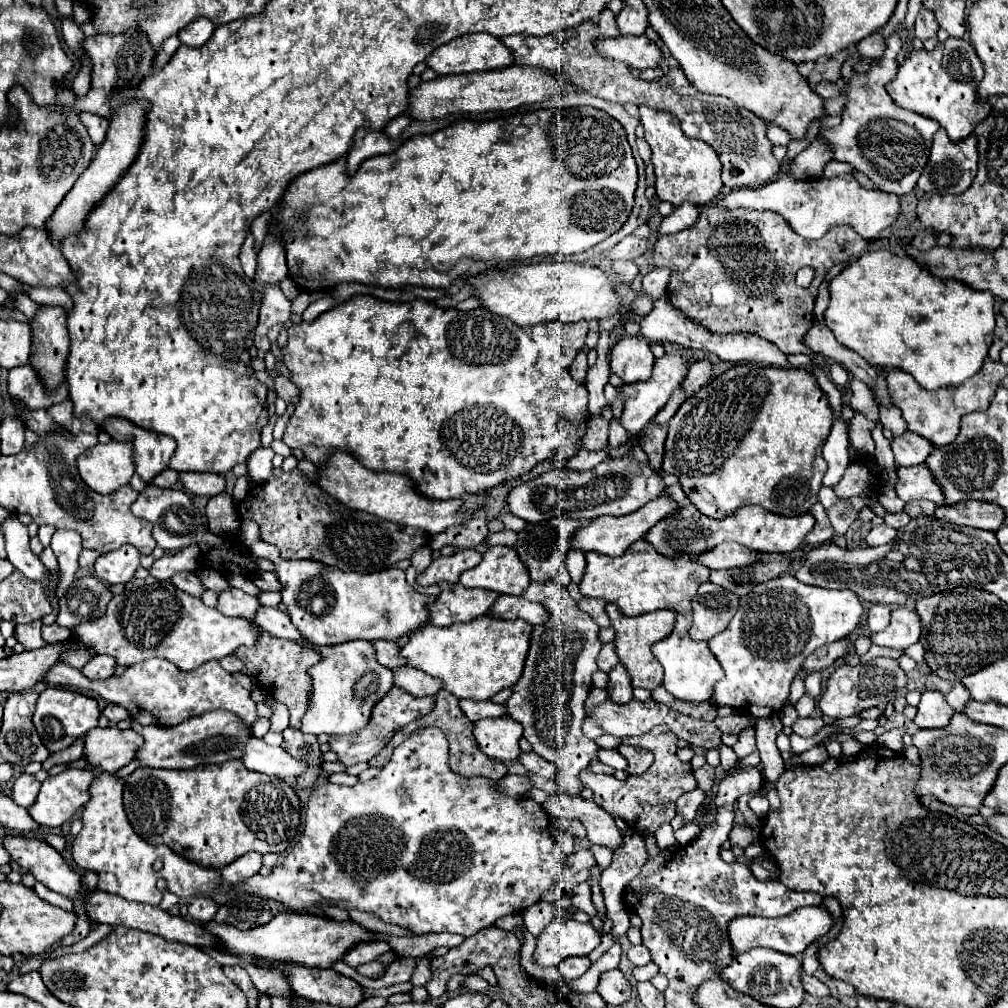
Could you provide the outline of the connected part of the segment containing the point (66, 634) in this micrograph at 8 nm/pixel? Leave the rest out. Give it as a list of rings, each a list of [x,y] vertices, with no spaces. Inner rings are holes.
[[[59,624],[43,626],[41,632],[43,632],[43,640],[47,644],[55,644],[55,642],[63,642],[63,640],[69,640],[71,638],[71,630],[67,630],[67,628],[59,626]]]

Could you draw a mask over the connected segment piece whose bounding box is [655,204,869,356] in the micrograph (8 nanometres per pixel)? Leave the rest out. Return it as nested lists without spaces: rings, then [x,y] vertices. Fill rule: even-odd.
[[[715,204],[703,206],[699,222],[677,234],[659,236],[655,244],[655,266],[667,266],[671,270],[671,280],[667,294],[673,306],[677,306],[687,318],[703,324],[711,332],[751,332],[773,344],[785,354],[807,354],[815,352],[805,346],[803,338],[813,326],[813,306],[817,298],[817,288],[833,264],[849,262],[853,256],[859,258],[867,240],[861,238],[851,226],[833,226],[823,238],[807,240],[791,230],[791,226],[777,212],[755,212],[755,210],[721,210]],[[803,266],[815,268],[815,278],[811,286],[795,286],[795,274]]]

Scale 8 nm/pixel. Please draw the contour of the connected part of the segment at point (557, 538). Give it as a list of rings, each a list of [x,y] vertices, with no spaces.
[[[553,518],[547,522],[539,522],[539,524],[527,524],[525,530],[521,530],[517,534],[517,542],[515,542],[515,550],[521,558],[521,562],[527,566],[529,570],[529,578],[531,582],[549,582],[555,580],[557,570],[563,566],[565,556],[569,552],[569,540],[571,534],[581,526],[579,520],[569,520],[569,518]]]

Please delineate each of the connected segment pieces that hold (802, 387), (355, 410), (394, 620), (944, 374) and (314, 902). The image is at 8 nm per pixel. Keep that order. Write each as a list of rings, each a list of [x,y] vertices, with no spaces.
[[[749,364],[733,366],[727,372],[723,372],[719,378],[715,378],[711,384],[707,384],[699,392],[695,392],[695,396],[685,400],[681,404],[681,408],[677,410],[677,414],[671,418],[671,422],[667,426],[669,436],[667,436],[667,444],[665,444],[663,472],[677,476],[683,492],[691,500],[691,504],[695,504],[699,512],[703,512],[705,516],[715,518],[715,520],[735,514],[745,504],[757,504],[779,516],[801,516],[801,514],[807,514],[811,510],[811,506],[819,500],[817,488],[821,488],[821,484],[813,482],[813,460],[815,460],[817,452],[821,450],[823,442],[827,440],[831,424],[833,424],[833,412],[829,408],[829,402],[827,402],[825,394],[821,392],[815,376],[811,372],[807,372],[805,368],[771,368],[771,366],[769,368],[751,368]]]
[[[370,295],[353,296],[349,302],[323,312],[317,320],[299,322],[287,330],[289,342],[283,348],[283,356],[291,372],[291,380],[301,390],[301,400],[287,422],[283,440],[289,448],[301,448],[305,458],[311,460],[313,464],[319,464],[321,456],[329,456],[335,450],[335,446],[341,446],[371,470],[411,476],[417,492],[433,500],[463,498],[467,494],[489,490],[497,484],[503,484],[507,480],[531,472],[539,462],[555,456],[557,452],[565,452],[571,458],[581,450],[583,444],[581,440],[585,436],[583,422],[587,418],[587,388],[583,382],[573,380],[573,376],[569,374],[569,366],[575,360],[577,352],[581,352],[587,330],[589,330],[587,322],[575,322],[575,324],[543,322],[531,328],[519,328],[511,320],[501,318],[489,312],[487,308],[463,312],[457,308],[441,308],[421,298],[404,302],[379,300]]]
[[[275,558],[275,574],[281,584],[281,602],[287,606],[287,614],[295,628],[305,640],[317,646],[333,646],[349,640],[397,640],[403,634],[415,632],[427,620],[425,604],[431,602],[431,596],[417,592],[407,580],[405,572],[399,568],[389,568],[373,574],[359,572],[341,572],[339,568],[325,566],[315,560],[281,560]]]
[[[889,250],[865,252],[859,260],[851,260],[845,270],[829,284],[831,302],[825,310],[825,324],[837,342],[855,350],[873,366],[899,368],[911,374],[925,390],[959,386],[975,376],[993,344],[995,330],[995,298],[991,292],[979,292],[953,278],[937,278],[929,268],[921,266],[909,254],[893,254]]]
[[[419,728],[415,730],[405,742],[401,742],[395,750],[391,760],[381,768],[381,772],[367,780],[367,782],[357,782],[355,786],[337,786],[337,784],[323,784],[317,786],[311,792],[311,800],[307,804],[307,814],[305,814],[305,830],[303,838],[299,844],[291,850],[291,854],[283,860],[283,864],[273,868],[271,874],[261,876],[255,874],[253,878],[231,884],[231,888],[241,890],[245,894],[255,894],[267,900],[273,900],[287,910],[295,910],[299,914],[311,914],[315,908],[321,906],[337,906],[343,910],[363,910],[371,912],[377,918],[381,918],[387,924],[401,926],[405,930],[411,930],[415,934],[429,934],[429,932],[455,932],[463,936],[473,936],[483,928],[489,928],[495,924],[495,920],[509,916],[509,914],[519,914],[531,904],[539,902],[539,898],[549,890],[549,888],[559,880],[562,870],[562,864],[565,861],[566,854],[556,845],[551,838],[549,820],[551,816],[543,810],[541,804],[527,800],[527,798],[509,798],[497,792],[495,784],[487,778],[463,778],[455,772],[451,772],[447,764],[447,754],[449,754],[449,744],[445,734],[439,728]]]

